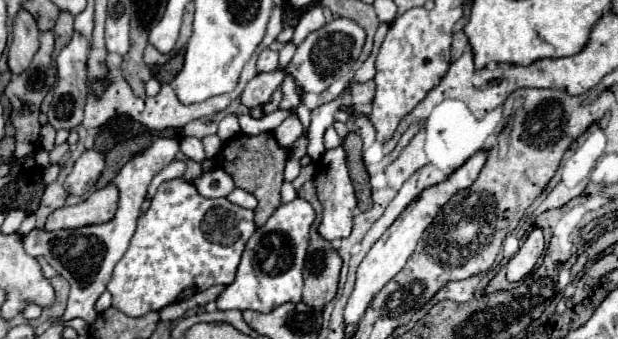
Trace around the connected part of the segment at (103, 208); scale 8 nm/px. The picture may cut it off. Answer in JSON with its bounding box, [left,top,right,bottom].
[44,183,118,229]

